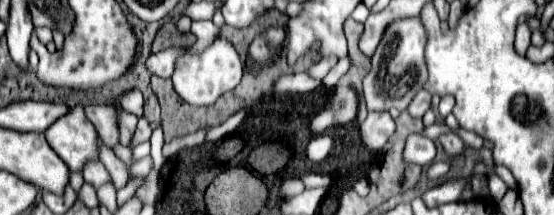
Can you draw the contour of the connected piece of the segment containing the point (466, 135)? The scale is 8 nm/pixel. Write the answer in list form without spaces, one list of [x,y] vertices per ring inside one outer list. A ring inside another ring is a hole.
[[[464,129],[452,130],[455,134],[458,134],[465,146],[471,146],[473,149],[478,150],[483,146],[483,138],[474,132],[469,132]]]

